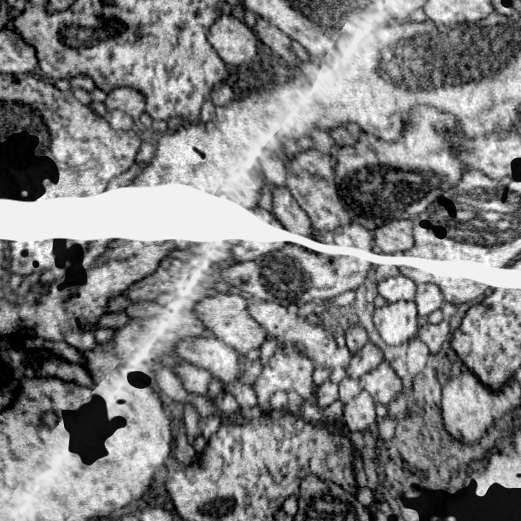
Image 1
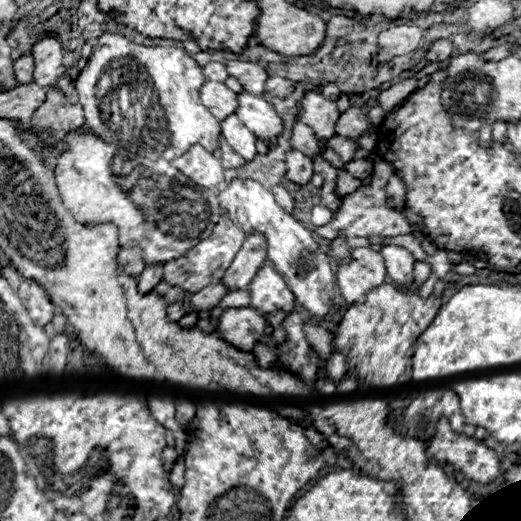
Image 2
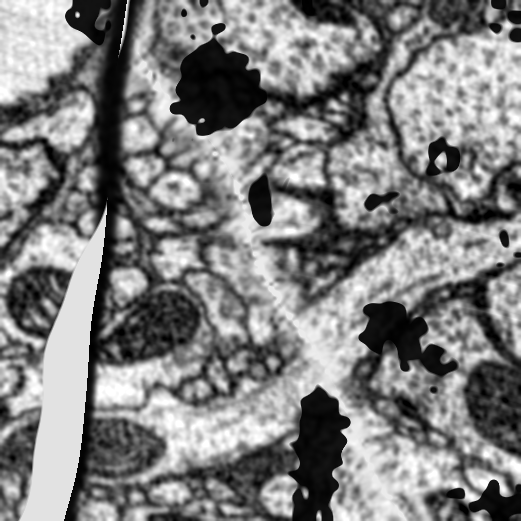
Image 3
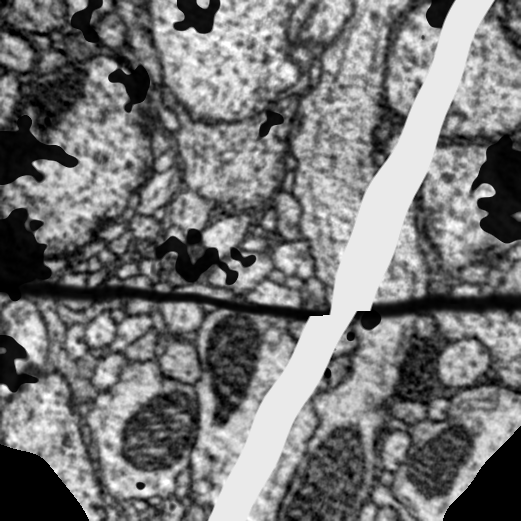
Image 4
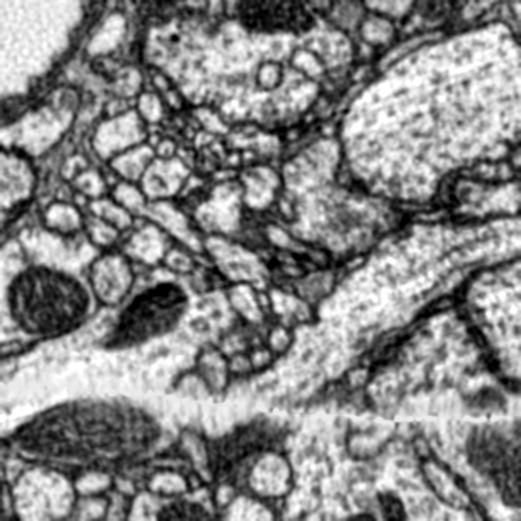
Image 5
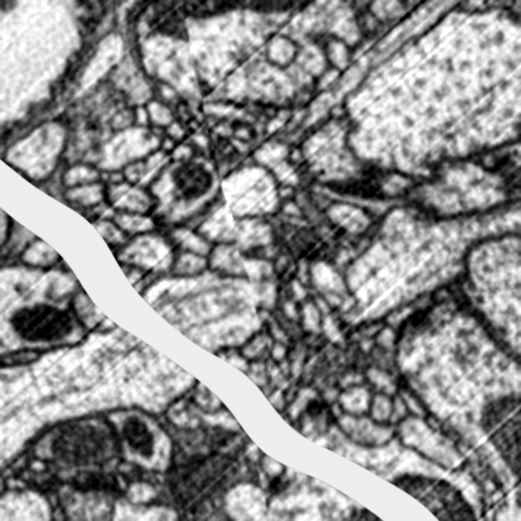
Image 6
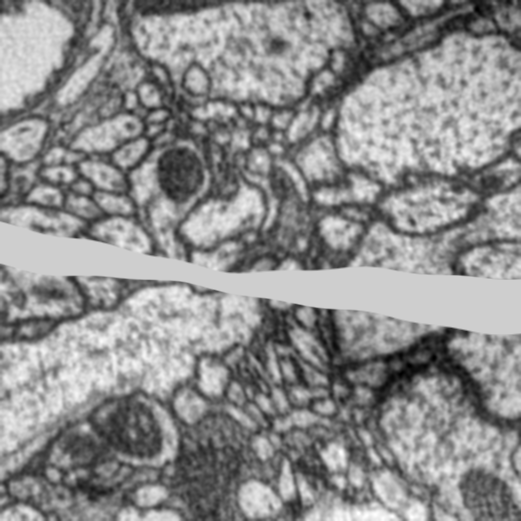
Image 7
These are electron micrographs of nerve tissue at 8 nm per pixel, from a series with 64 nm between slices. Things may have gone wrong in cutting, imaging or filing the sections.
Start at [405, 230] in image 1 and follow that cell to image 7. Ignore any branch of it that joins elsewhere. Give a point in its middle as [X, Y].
[101, 290]

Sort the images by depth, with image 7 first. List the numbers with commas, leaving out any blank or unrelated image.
7, 6, 5, 4, 3, 2, 1

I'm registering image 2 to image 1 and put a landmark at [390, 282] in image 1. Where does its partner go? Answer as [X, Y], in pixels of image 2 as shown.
[242, 152]

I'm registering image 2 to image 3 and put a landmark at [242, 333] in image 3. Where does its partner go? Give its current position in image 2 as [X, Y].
[198, 282]

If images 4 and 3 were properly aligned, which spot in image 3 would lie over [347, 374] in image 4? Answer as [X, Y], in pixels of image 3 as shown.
[201, 409]

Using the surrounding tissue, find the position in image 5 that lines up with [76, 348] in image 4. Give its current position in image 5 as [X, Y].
[71, 169]

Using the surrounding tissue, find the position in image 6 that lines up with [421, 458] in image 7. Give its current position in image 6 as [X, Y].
[445, 397]

